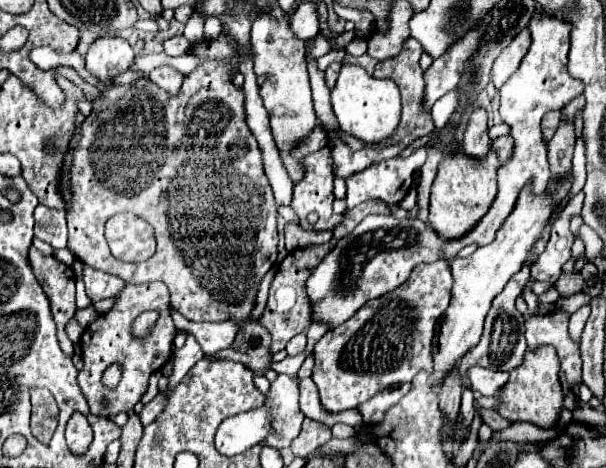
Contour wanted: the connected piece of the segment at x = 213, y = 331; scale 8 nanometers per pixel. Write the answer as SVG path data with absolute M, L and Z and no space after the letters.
M171 310L171 316L173 316L173 322L177 328L185 328L189 334L195 336L195 340L199 342L205 356L211 356L211 354L231 346L235 334L237 334L235 324L193 324L193 322L181 318L181 314L177 310Z

